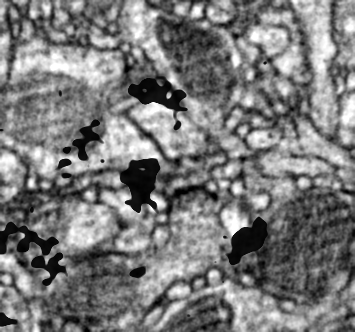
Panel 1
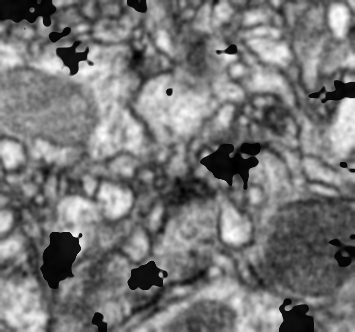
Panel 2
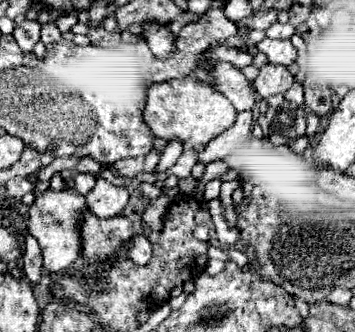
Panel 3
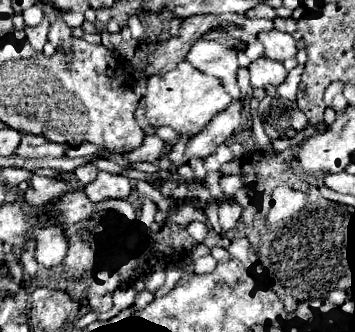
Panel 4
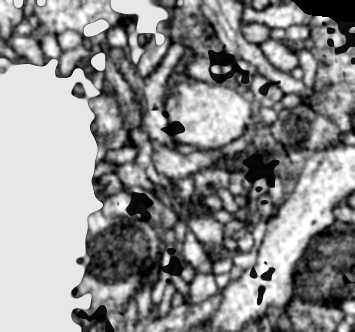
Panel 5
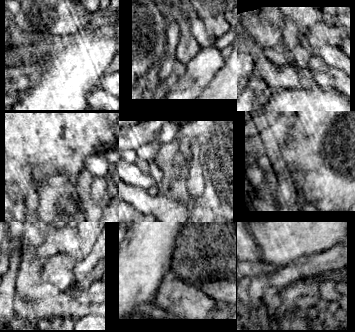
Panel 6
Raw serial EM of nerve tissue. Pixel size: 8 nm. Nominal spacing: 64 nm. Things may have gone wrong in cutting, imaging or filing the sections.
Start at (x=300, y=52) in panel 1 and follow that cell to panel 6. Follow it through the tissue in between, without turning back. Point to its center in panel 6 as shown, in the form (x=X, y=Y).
(x=131, y=173)

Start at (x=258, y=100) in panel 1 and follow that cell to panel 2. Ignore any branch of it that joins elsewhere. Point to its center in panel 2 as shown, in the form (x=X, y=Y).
(x=226, y=90)

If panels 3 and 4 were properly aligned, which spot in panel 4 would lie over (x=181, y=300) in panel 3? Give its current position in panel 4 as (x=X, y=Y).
(x=162, y=291)

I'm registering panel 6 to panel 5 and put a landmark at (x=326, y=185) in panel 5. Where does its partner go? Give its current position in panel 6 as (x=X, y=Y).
(x=73, y=69)

